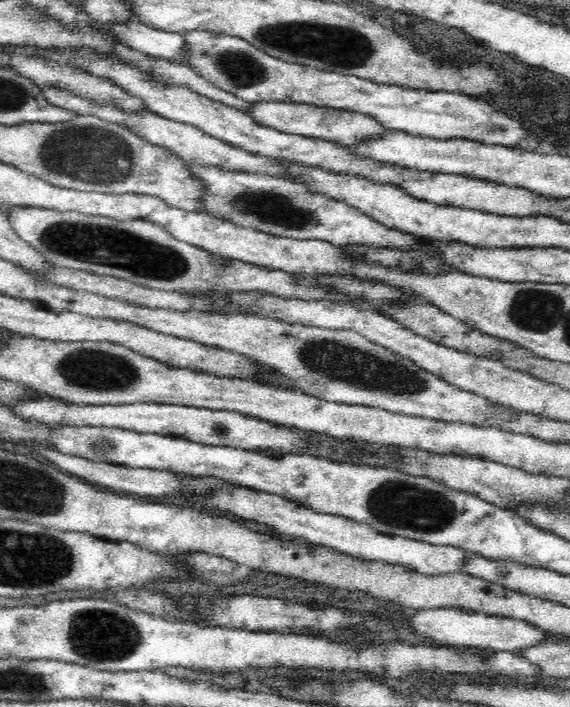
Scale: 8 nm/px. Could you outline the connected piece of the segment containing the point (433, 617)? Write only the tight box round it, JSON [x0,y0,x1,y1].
[408,608,547,650]

